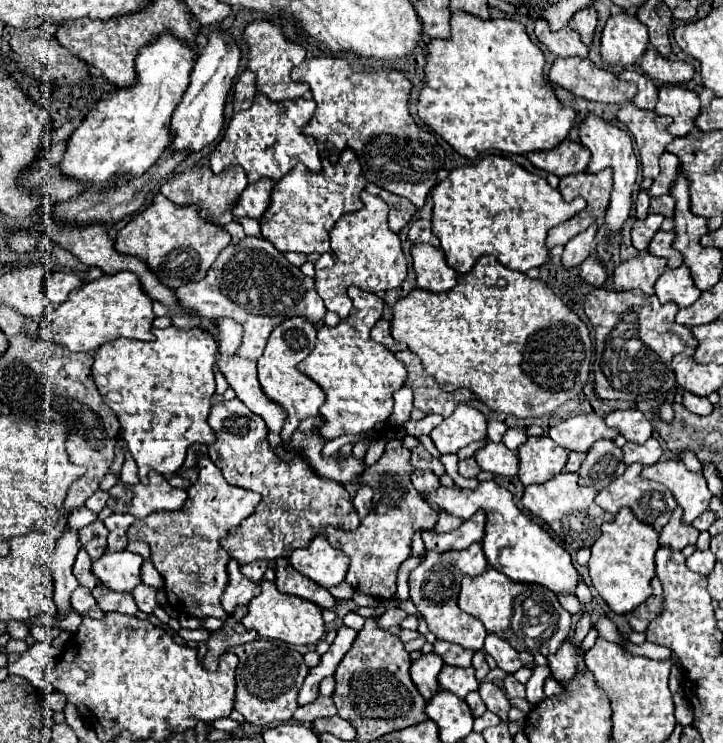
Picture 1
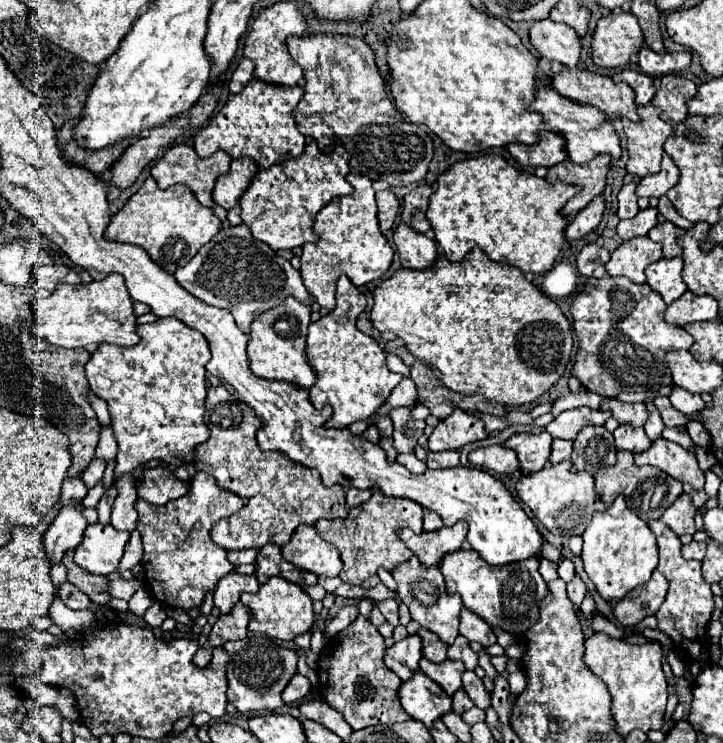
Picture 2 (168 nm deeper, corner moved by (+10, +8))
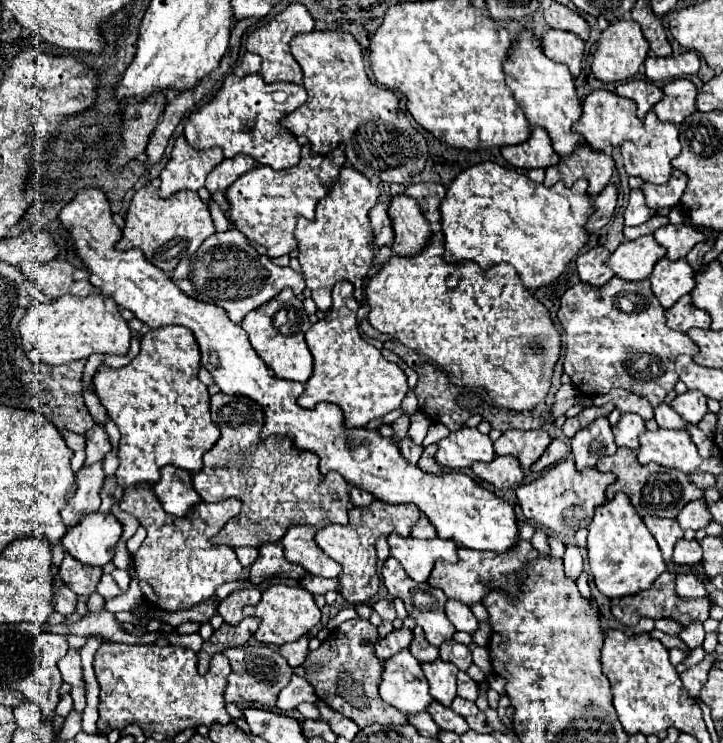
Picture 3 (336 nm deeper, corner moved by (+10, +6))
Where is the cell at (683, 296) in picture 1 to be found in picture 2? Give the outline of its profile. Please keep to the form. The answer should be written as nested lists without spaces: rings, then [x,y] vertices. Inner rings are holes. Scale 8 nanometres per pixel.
[[[676,256],[672,260],[658,260],[646,268],[646,284],[662,294],[666,304],[672,304],[676,298],[680,298],[688,288],[680,276],[682,272],[682,258]]]

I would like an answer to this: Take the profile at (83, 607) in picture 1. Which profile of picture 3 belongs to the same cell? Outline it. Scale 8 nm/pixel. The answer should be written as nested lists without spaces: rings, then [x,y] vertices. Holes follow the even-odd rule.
[[[60,584],[60,586],[54,588],[52,606],[54,606],[56,612],[60,612],[64,616],[70,616],[70,614],[76,612],[76,594],[68,586]]]

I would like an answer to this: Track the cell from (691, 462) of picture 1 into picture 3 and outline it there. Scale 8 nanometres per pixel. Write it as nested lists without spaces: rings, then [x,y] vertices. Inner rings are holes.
[[[612,278],[600,288],[584,282],[568,288],[560,298],[558,310],[558,320],[566,334],[564,372],[584,396],[598,396],[606,394],[610,388],[624,388],[648,398],[652,406],[658,406],[678,382],[678,374],[674,370],[676,356],[694,356],[698,352],[698,346],[684,332],[674,332],[666,326],[664,312],[666,310],[650,290],[650,280],[626,282],[622,278]]]

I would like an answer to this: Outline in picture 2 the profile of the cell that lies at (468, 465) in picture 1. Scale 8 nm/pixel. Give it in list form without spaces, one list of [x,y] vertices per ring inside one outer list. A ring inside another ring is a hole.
[[[428,450],[428,468],[452,468],[460,464],[460,452],[442,452],[442,454],[434,454]]]

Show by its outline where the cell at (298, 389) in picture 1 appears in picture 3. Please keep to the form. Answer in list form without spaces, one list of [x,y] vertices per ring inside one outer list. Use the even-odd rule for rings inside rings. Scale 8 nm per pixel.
[[[284,288],[274,300],[270,300],[270,304],[264,304],[262,308],[250,312],[240,326],[250,336],[256,354],[268,364],[268,368],[274,370],[278,378],[304,384],[312,376],[312,354],[304,340],[304,334],[310,328],[310,320],[302,306],[302,300],[296,298],[290,288]]]

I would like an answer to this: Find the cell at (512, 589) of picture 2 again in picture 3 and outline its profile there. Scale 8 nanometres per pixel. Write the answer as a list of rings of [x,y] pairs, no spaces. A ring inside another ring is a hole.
[[[458,548],[458,562],[448,564],[438,560],[428,582],[434,588],[440,588],[448,598],[460,600],[464,604],[474,604],[474,602],[480,602],[490,588],[504,588],[506,594],[516,594],[518,584],[522,580],[520,570],[524,568],[524,564],[526,562],[518,560],[512,550],[504,554],[496,554],[496,552],[478,552],[470,548]]]

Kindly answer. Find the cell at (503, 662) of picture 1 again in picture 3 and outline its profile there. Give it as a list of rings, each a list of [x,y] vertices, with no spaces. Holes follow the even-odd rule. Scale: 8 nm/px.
[[[448,600],[446,602],[446,616],[454,624],[456,630],[464,630],[464,632],[472,634],[478,628],[478,620],[470,612],[470,608],[466,604],[458,602],[458,600]]]

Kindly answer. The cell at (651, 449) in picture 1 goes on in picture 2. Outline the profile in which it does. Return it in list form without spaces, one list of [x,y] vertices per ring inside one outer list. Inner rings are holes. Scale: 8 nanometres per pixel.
[[[626,424],[614,430],[614,438],[616,438],[616,450],[628,450],[632,454],[644,452],[652,446],[652,440],[646,436],[644,428],[632,428]]]

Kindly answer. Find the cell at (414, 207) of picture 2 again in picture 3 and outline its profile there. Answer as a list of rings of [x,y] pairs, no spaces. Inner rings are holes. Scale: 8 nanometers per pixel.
[[[438,182],[410,184],[410,186],[406,186],[406,194],[412,196],[414,200],[418,200],[418,204],[430,224],[440,222],[440,200],[444,200],[444,196],[446,196],[446,188],[442,184],[438,184]]]

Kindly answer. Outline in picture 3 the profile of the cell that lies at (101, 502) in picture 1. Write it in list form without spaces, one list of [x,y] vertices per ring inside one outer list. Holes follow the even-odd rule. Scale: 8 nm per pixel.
[[[94,424],[88,432],[86,432],[86,464],[94,464],[98,460],[104,460],[104,456],[112,450],[110,438],[106,434],[106,430],[100,424]]]

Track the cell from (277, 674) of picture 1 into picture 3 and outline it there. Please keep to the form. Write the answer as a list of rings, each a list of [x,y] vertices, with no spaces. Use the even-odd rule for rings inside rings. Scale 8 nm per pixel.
[[[246,644],[242,648],[230,648],[224,650],[224,656],[228,656],[232,666],[232,674],[228,676],[228,688],[224,692],[226,702],[234,702],[234,704],[254,702],[262,708],[274,708],[276,696],[290,682],[290,676],[294,672],[290,664],[276,650],[262,644]]]

